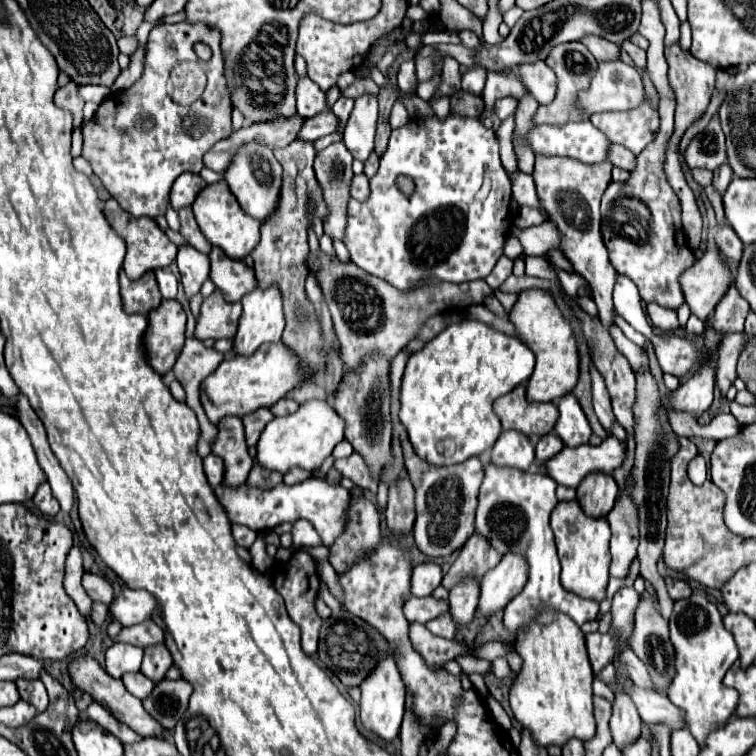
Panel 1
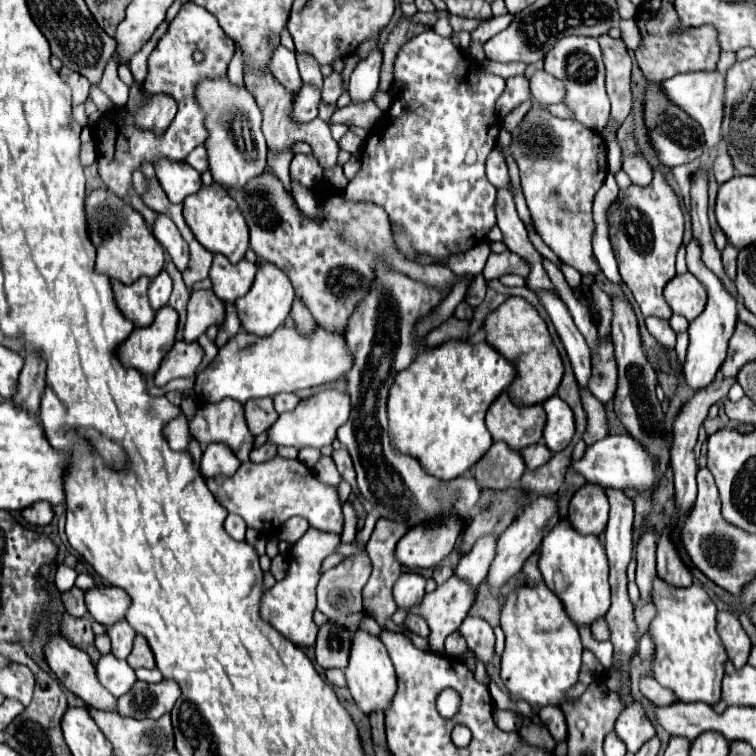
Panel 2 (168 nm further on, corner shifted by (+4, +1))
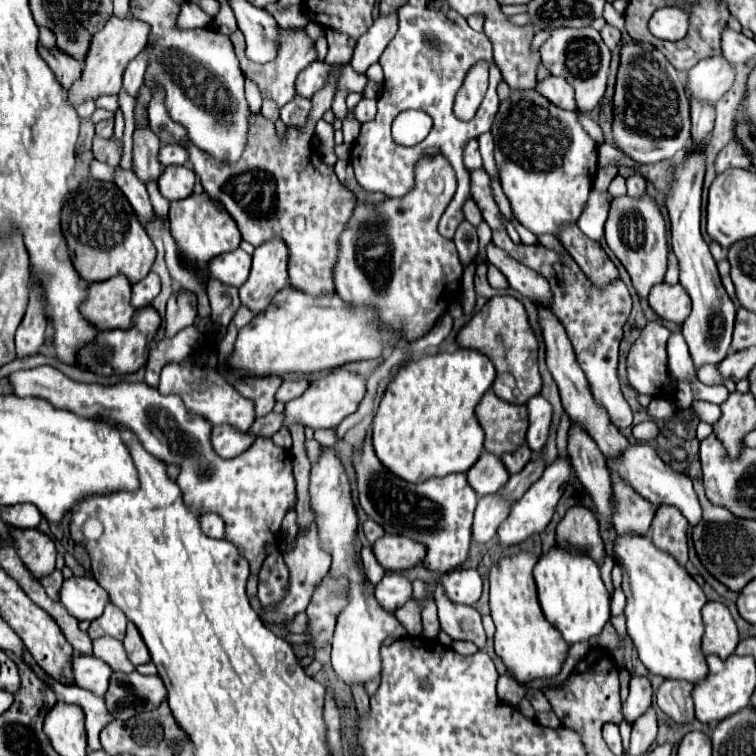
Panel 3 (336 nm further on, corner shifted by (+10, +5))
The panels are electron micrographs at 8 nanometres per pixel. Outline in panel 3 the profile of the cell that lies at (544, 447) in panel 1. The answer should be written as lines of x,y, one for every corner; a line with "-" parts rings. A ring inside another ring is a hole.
521,446
519,450
501,456
501,462
505,464
505,468
507,468
509,474
515,474
515,472
523,470
523,466
525,466
529,460
531,460
531,450
529,450
527,446

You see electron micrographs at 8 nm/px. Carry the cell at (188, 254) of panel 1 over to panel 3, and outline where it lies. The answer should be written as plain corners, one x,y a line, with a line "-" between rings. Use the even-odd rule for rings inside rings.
117,168
113,182
121,188
121,192
127,196
127,200
131,202
135,214
143,220
149,222
153,218
153,206
149,202
149,194
145,190
145,184
141,184
141,180
137,180
133,170
123,170

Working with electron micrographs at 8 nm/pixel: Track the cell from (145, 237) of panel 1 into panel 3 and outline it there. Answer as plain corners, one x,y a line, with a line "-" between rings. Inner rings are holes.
87,178
65,198
61,210
61,230
77,274
85,282
101,282
123,274
131,284
143,280
155,262
155,246
137,220
129,200
113,182

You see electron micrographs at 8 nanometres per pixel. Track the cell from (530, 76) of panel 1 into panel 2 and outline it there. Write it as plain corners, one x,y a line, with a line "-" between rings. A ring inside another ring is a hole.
537,70
529,78
529,84
531,84
531,96
541,104
557,104
565,96
563,84
545,70

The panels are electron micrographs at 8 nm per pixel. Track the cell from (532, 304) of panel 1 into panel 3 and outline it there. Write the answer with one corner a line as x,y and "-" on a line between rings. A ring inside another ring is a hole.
493,296
457,334
459,348
483,352
493,360
497,378
493,392
511,404
525,404
531,396
541,392
541,376
537,366
537,338
529,326
527,312
513,296

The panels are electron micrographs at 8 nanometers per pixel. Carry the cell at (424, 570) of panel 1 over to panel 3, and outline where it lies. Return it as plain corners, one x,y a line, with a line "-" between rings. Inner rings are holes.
387,572
383,580
375,586
375,598
381,608
395,612
407,600
411,600
411,582
399,572

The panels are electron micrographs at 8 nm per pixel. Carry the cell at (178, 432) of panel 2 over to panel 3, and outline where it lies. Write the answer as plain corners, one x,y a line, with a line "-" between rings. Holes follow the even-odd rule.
37,366
31,370
17,370
9,376
13,384
13,392
17,396
33,396
33,398
43,398
51,402
55,408
63,408
69,412
75,412
85,418
93,416
105,416
105,420
113,420
113,424
123,424
131,432
137,432
141,444
149,454
155,458
161,458
165,464
175,464
179,466
179,476
177,476
177,486
181,488
183,500
193,508
193,512
215,512
225,520
225,536
223,540
231,540
233,546
243,554
243,558
249,562
251,574
257,574
261,570
261,564
267,556
267,546
273,546
277,542
277,534
281,532
281,522
283,516
289,508
295,506
297,494
295,494
295,478
291,472
291,454
273,444
273,440
261,440
257,438
249,450
241,452
235,458
221,458
213,452
211,446
211,430
213,426
207,420
201,420
201,416
193,416
183,404
179,396
163,396
157,392
157,388
143,384
131,384
131,382
119,382
111,386
103,384
85,384
67,378
61,370
53,366

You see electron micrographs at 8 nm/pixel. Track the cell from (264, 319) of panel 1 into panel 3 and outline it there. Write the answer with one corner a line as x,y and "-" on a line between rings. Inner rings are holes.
277,236
255,248
251,274
239,288
241,302
253,314
263,312
271,298
287,284
287,262
289,250

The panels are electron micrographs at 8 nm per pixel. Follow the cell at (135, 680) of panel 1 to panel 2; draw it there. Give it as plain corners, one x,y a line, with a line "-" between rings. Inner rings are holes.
111,654
107,656
101,656
101,660
95,664
97,668
97,676
99,676
99,682
113,694
113,696
123,696
127,694
133,684
137,682
137,676
135,676
135,670
125,662
125,660
119,660

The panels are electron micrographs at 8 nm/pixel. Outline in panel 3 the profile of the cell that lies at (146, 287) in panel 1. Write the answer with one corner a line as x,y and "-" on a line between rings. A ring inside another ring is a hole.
119,274
103,282
87,286
87,300
81,304
81,314
89,318
97,330
129,328
135,308
131,306
131,284

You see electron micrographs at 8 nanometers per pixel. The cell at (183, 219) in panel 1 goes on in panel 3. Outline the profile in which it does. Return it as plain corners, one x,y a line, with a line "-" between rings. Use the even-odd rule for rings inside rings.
145,126
135,128
133,132
133,172
139,176
141,182
147,182
149,178
159,178
161,164
157,162
161,142
157,136

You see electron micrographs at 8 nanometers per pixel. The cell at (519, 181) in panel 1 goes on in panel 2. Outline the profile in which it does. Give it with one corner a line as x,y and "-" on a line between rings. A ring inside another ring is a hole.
493,150
487,158
487,178
495,188
509,188
509,170
505,164
505,156
499,150

